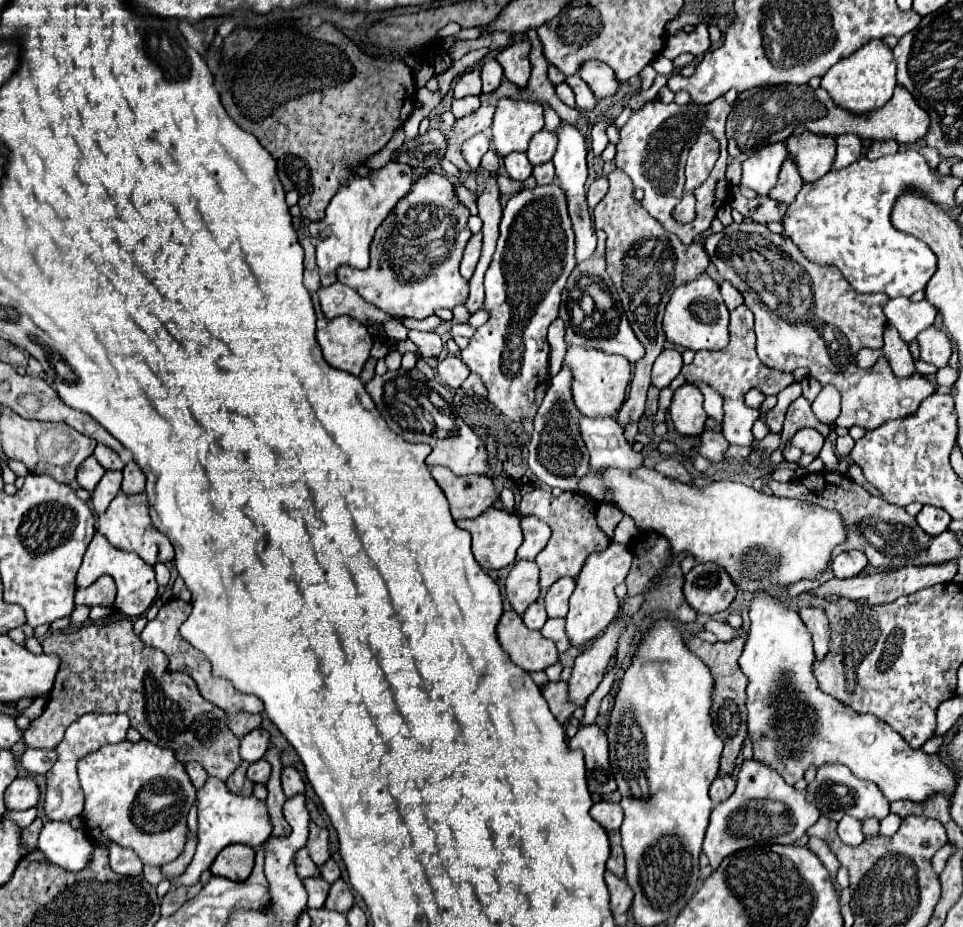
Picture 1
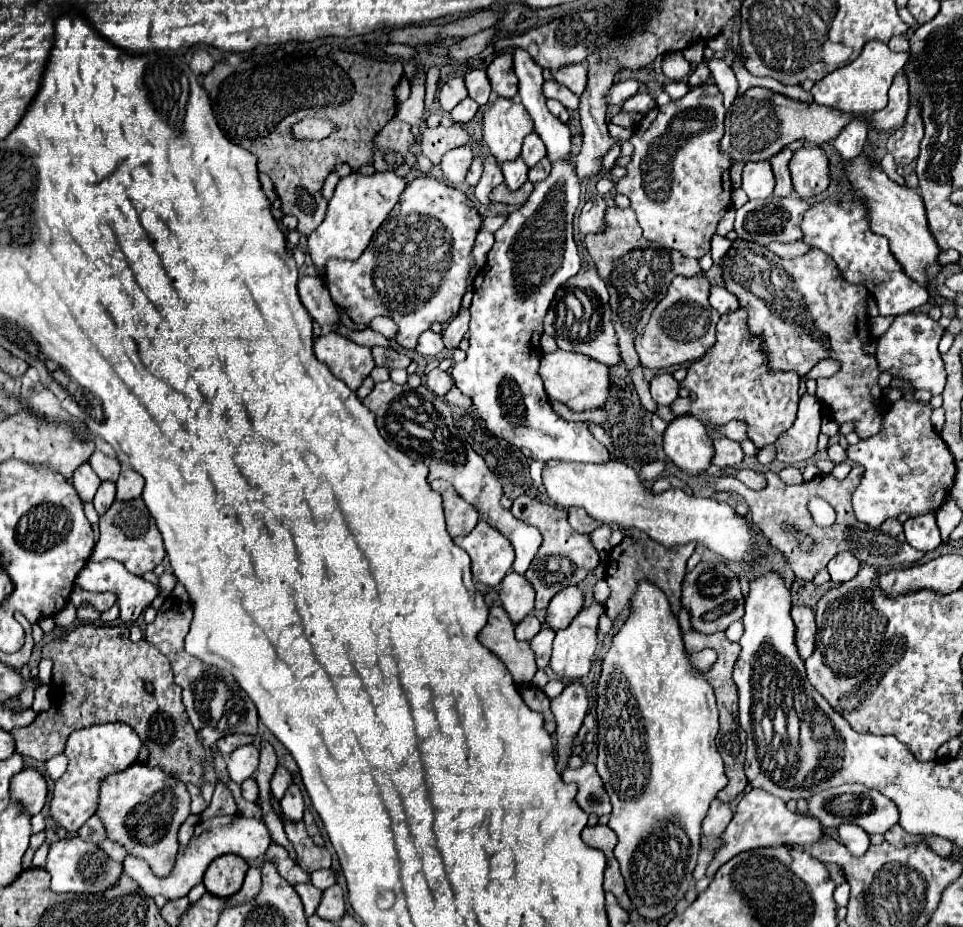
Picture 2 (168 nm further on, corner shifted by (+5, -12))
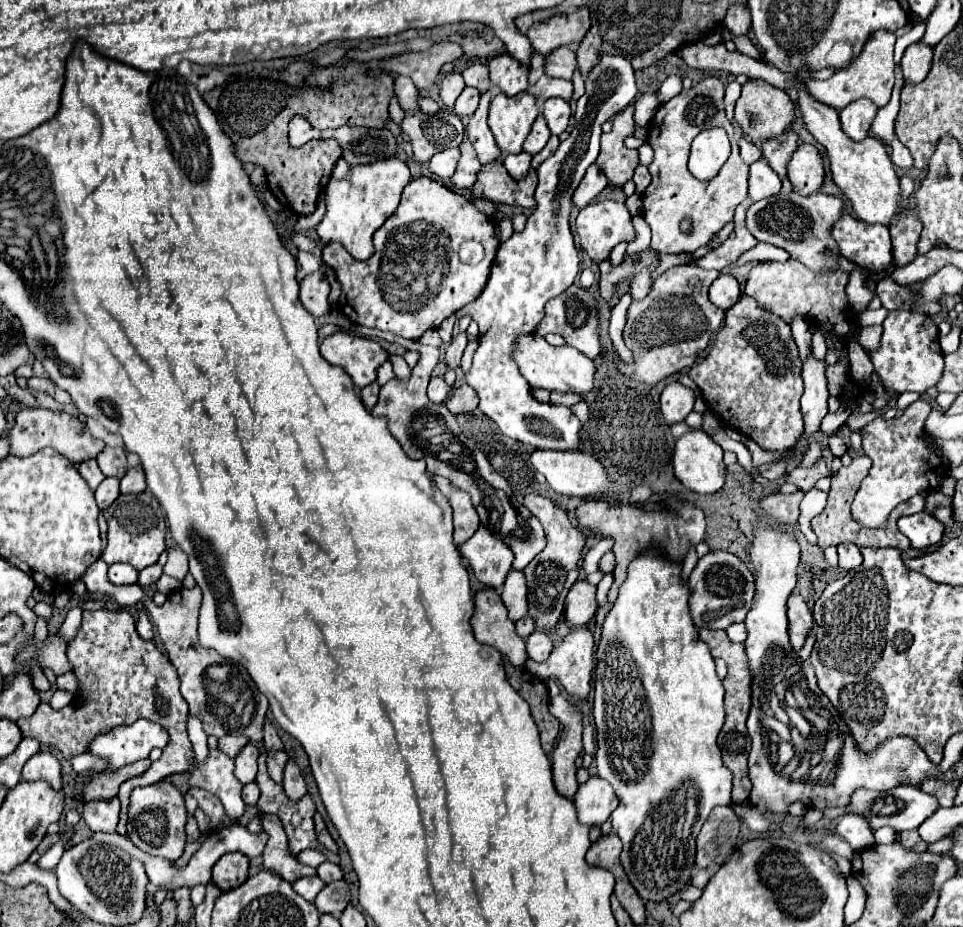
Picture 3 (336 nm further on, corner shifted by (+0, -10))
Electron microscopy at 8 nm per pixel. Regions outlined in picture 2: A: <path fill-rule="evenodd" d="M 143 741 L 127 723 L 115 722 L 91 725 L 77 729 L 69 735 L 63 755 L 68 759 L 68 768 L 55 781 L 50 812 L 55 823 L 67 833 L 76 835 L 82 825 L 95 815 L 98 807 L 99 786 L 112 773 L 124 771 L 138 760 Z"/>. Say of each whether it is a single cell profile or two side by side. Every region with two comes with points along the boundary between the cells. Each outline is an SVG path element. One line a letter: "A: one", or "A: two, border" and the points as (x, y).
A: one

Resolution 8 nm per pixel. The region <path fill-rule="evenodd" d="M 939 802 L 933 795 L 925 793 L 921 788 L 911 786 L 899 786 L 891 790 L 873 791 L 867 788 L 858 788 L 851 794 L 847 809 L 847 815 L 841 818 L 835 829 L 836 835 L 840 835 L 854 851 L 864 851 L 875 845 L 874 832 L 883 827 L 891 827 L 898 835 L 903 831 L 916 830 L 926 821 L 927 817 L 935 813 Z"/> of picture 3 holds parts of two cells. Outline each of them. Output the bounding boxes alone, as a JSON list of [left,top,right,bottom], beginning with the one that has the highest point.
[[845,786,939,835],[835,813,875,851]]

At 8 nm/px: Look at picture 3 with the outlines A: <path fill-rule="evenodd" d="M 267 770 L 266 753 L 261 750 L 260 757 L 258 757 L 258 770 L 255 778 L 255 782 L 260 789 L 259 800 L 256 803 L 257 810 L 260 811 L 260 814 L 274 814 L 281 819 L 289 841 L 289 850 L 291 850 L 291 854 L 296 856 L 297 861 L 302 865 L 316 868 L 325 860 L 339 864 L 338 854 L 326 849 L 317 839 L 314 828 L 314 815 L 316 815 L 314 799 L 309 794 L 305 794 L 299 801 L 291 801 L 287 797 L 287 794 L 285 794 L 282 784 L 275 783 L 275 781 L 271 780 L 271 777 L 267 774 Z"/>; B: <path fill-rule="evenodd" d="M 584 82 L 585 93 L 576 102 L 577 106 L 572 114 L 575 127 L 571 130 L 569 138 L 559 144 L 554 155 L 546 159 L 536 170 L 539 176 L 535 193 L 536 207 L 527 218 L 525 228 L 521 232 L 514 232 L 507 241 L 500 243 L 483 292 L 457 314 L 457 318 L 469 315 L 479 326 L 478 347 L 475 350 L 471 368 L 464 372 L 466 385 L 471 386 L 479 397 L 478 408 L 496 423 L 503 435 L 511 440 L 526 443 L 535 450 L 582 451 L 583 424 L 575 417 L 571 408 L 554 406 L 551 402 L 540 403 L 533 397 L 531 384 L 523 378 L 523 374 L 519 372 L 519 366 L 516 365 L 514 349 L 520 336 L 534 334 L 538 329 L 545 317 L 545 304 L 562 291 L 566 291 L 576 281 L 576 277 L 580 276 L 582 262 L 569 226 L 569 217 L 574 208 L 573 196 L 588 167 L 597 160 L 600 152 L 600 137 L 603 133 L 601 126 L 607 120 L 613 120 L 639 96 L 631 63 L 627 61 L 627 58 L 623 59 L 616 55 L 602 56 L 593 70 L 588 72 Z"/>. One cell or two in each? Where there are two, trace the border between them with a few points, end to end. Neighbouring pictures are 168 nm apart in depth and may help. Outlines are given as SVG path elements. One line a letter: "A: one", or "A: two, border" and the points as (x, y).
A: two, border (296, 856), (304, 849), (315, 849), (319, 850), (326, 859)
B: one

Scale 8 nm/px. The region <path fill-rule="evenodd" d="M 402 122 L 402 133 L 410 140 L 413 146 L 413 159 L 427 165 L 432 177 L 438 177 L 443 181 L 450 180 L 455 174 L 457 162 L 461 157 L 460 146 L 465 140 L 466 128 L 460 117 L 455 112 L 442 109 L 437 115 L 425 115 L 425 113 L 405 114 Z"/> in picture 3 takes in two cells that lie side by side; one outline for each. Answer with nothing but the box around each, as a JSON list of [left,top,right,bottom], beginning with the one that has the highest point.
[[402,109,466,164],[428,148,460,181]]

